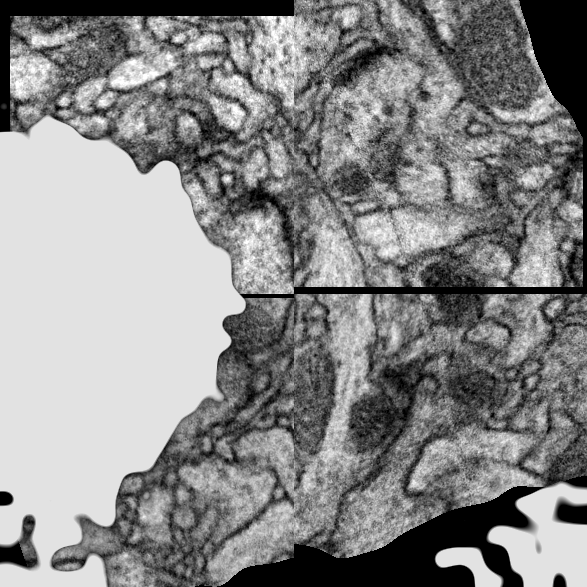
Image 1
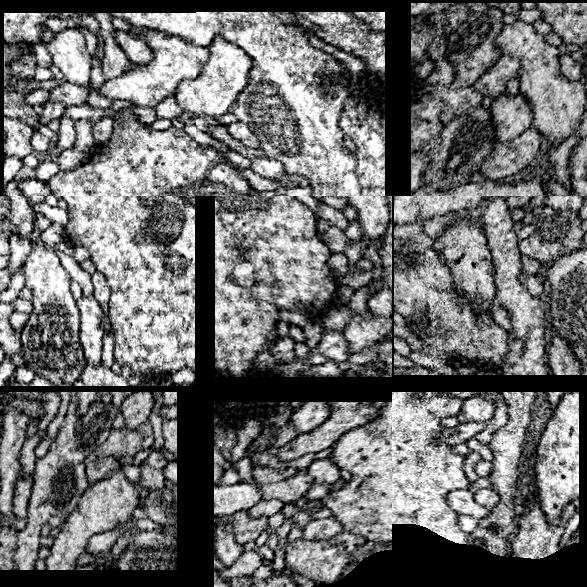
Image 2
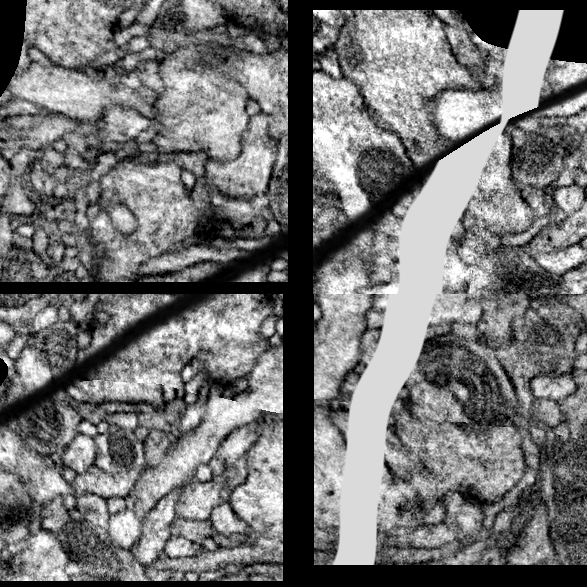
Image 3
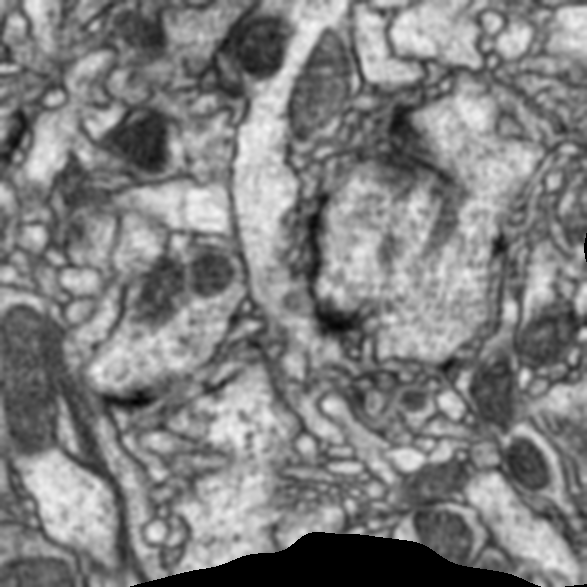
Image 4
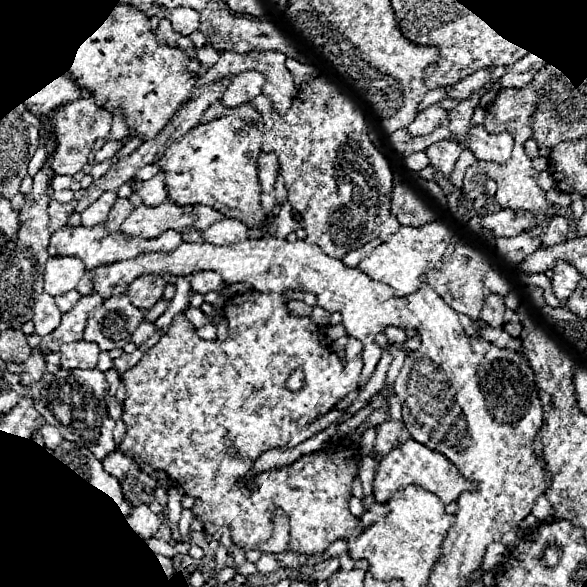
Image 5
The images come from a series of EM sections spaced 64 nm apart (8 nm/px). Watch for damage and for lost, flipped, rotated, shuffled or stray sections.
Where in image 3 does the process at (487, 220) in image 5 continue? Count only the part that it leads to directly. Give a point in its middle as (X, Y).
(579, 280)

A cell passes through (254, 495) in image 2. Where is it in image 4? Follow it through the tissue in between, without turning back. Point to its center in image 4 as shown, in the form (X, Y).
(406, 459)

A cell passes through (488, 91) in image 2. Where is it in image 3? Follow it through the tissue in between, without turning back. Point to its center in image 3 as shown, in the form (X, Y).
(533, 197)

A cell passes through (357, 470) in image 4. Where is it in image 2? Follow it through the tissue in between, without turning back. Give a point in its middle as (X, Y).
(292, 489)

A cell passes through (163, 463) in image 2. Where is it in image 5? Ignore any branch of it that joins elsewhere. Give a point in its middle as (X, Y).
(66, 301)

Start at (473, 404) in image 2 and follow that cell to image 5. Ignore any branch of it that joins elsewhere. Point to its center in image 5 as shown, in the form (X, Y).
(244, 87)

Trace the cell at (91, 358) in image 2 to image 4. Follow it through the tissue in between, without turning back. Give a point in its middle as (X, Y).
(510, 293)

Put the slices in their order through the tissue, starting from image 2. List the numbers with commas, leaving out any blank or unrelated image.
2, 1, 4, 5, 3

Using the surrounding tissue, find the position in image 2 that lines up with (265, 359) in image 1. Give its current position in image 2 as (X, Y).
(222, 176)

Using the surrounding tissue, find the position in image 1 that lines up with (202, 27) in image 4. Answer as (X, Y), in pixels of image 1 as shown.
(427, 421)

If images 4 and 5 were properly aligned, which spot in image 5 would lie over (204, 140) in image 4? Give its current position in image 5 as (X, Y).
(468, 282)

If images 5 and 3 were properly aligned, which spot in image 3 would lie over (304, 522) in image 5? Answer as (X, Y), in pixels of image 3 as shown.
(140, 200)

